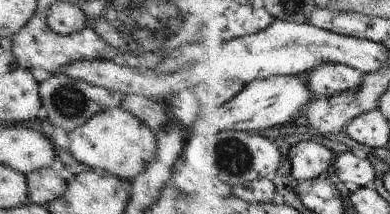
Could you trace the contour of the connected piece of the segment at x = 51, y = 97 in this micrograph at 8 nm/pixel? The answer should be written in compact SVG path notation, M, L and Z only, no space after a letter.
M53 75L39 86L39 98L41 98L42 106L45 106L47 110L47 120L52 126L65 130L67 134L71 134L80 126L87 124L90 118L106 108L120 108L123 97L124 94L121 92L91 86L91 84L79 82L79 80L73 80L67 76Z

